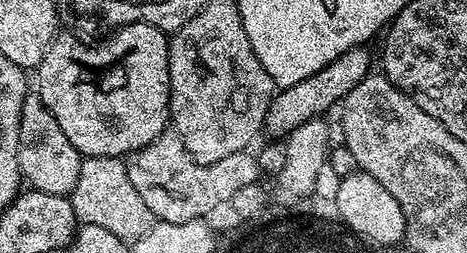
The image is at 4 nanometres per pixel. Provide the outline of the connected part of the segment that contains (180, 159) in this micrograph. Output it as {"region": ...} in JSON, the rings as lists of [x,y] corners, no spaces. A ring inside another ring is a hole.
{"region":[[[167,131],[143,149],[129,154],[127,175],[136,193],[148,205],[151,218],[173,223],[225,206],[234,189],[247,186],[246,181],[252,184],[250,177],[256,176],[254,169],[250,169],[250,156],[243,151],[228,155],[228,159],[202,165],[190,158],[179,137]]]}

